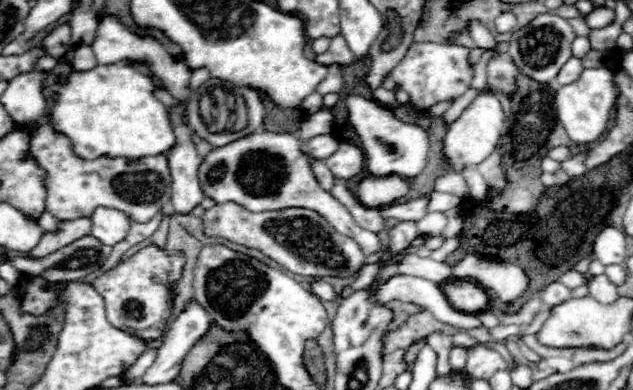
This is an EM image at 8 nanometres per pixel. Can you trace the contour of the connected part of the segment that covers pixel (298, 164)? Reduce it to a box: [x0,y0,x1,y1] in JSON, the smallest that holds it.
[200,129,380,255]

